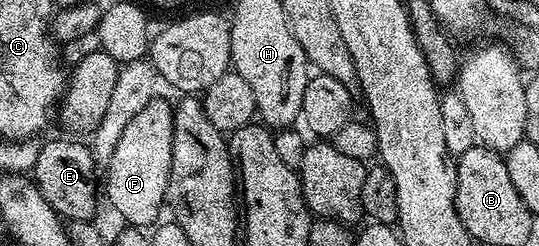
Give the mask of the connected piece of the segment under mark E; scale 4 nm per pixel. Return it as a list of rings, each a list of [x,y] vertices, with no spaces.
[[[51,139],[39,148],[33,182],[60,219],[91,221],[96,218],[94,216],[95,174],[97,174],[97,168],[91,156],[90,146],[86,142],[70,143],[67,139]]]

